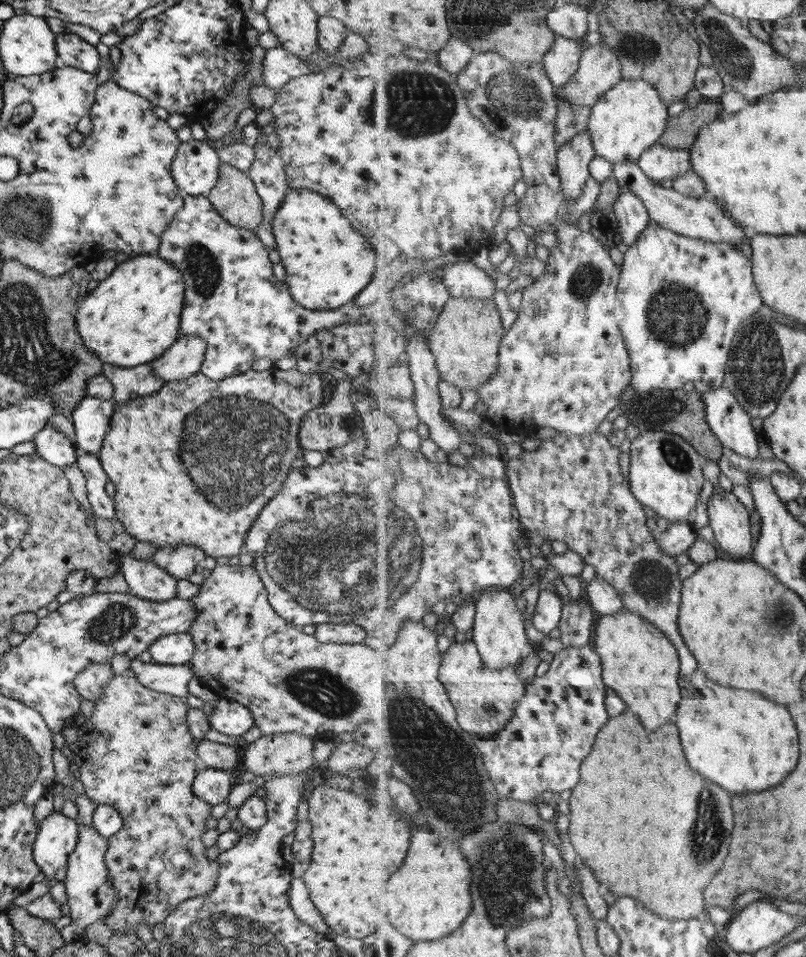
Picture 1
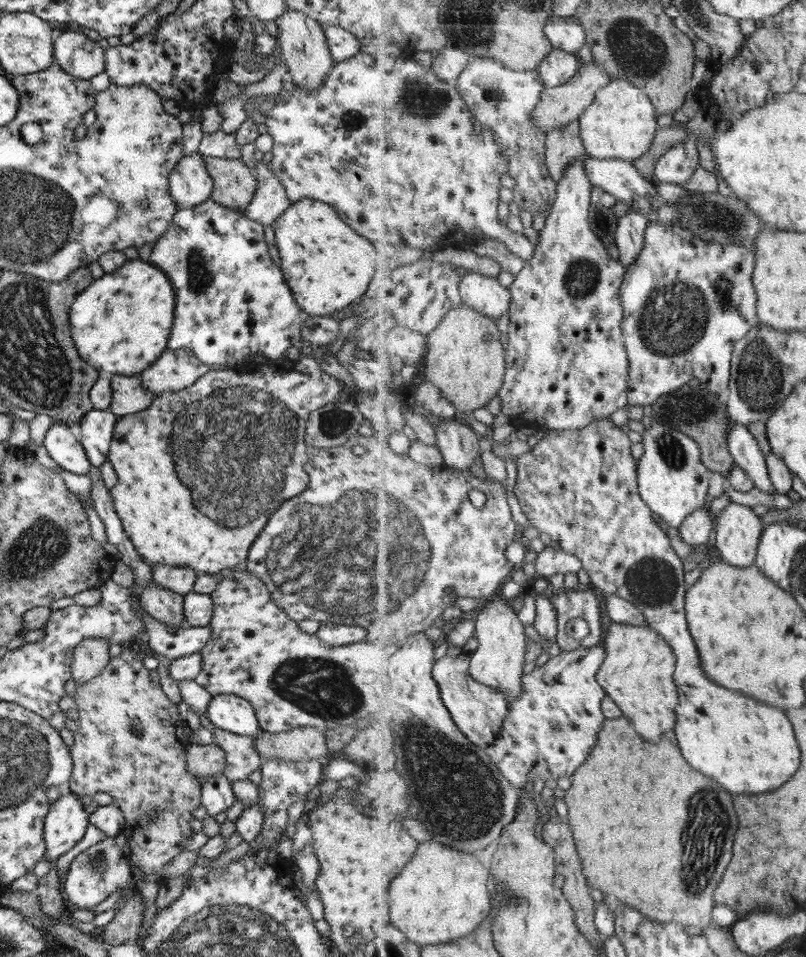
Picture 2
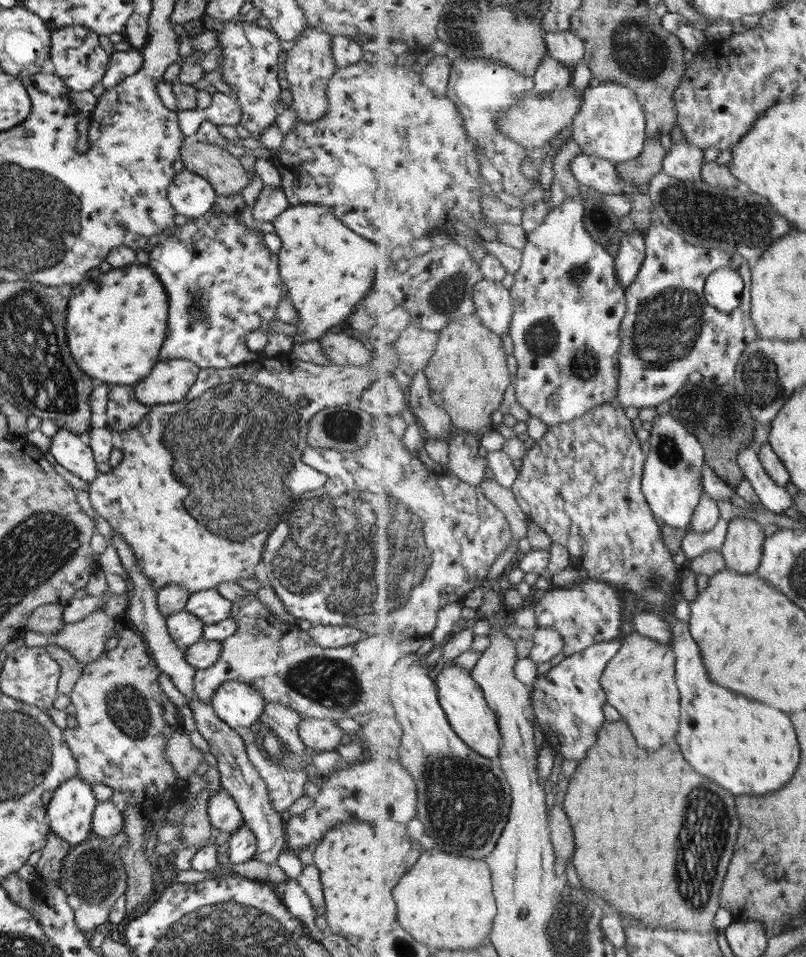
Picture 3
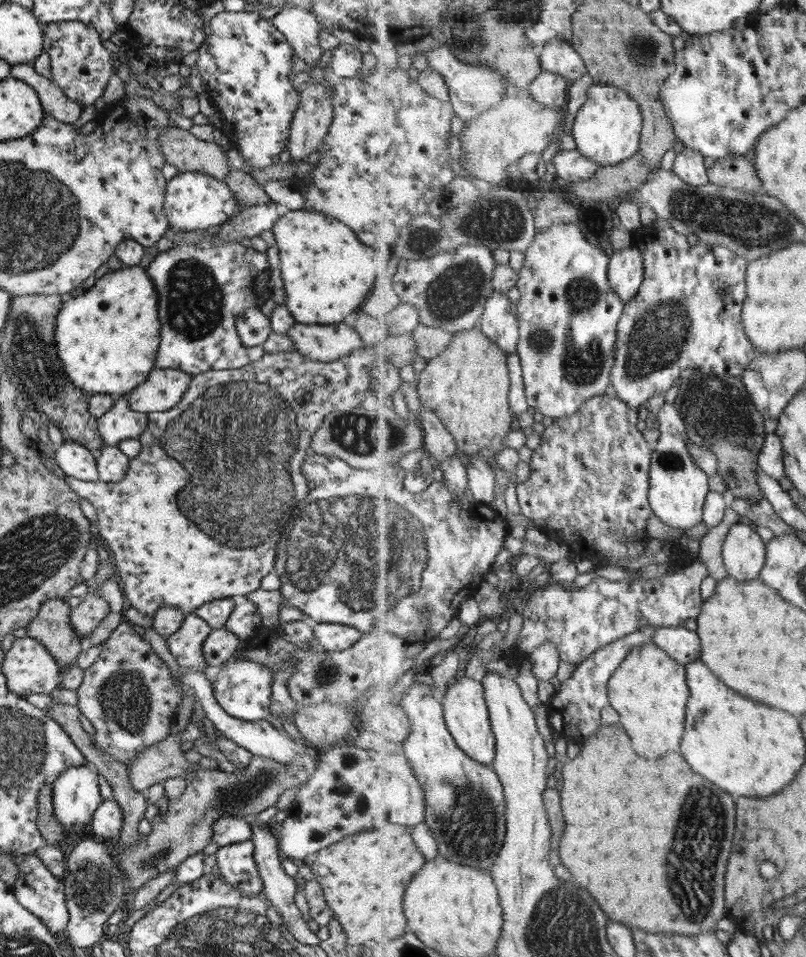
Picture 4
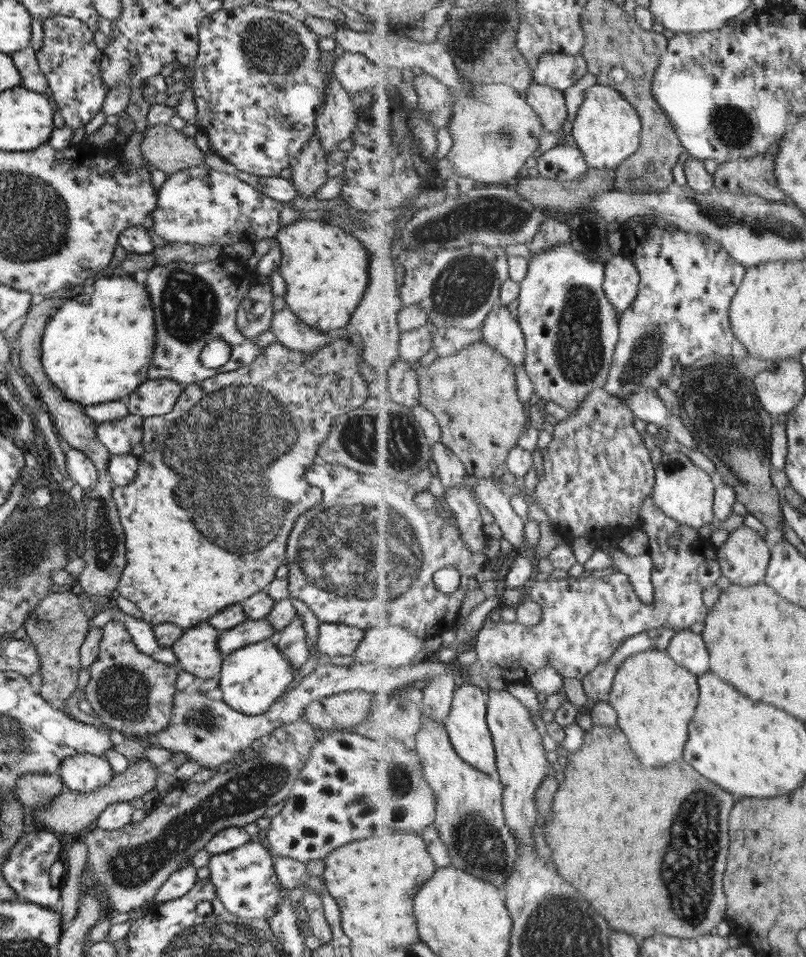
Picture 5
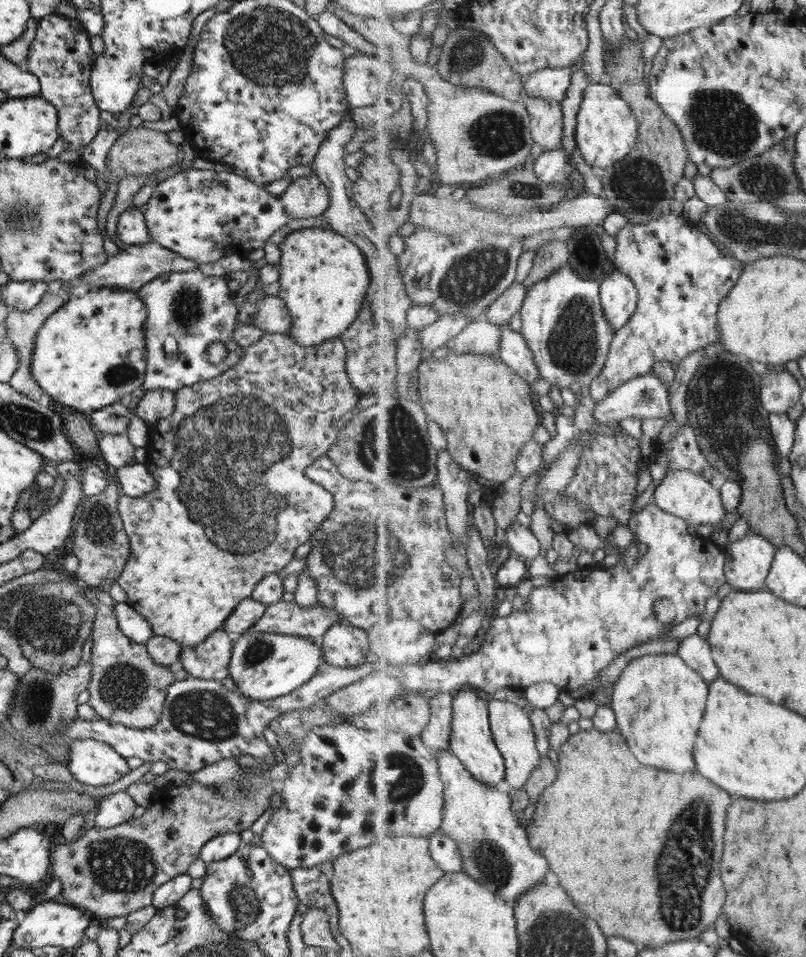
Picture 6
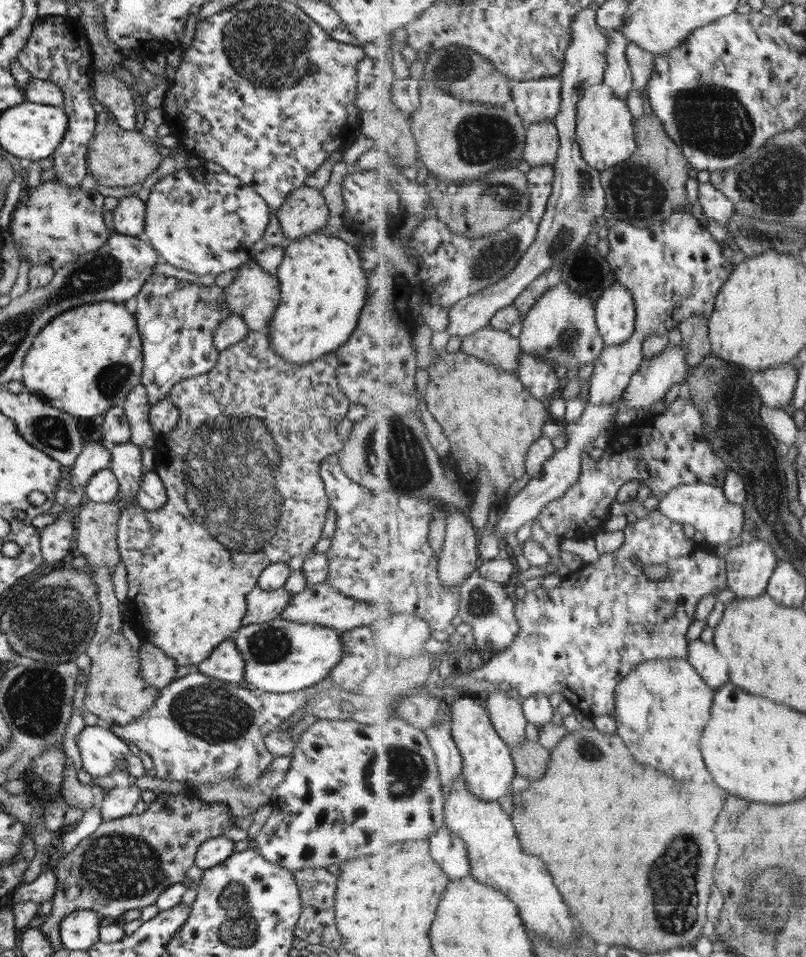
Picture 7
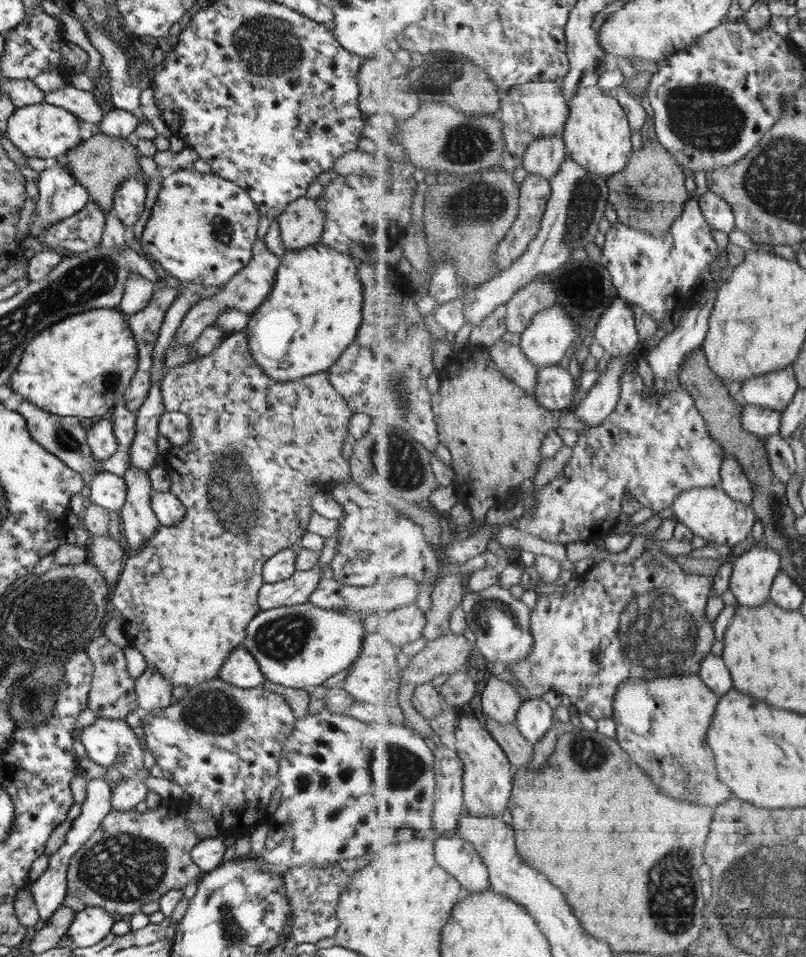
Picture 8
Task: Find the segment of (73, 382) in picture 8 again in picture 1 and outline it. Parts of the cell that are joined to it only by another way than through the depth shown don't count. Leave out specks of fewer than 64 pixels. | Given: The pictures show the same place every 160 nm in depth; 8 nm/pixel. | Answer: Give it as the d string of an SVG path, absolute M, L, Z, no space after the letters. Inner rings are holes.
M155 253L122 261L77 302L77 332L103 364L131 368L151 363L177 337L184 288L180 270Z

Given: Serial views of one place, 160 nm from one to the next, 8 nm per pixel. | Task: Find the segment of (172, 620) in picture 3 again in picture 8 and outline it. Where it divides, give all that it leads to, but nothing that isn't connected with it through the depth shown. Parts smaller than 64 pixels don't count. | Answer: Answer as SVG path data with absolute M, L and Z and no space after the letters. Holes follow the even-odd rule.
M242 646L229 652L229 656L222 660L217 678L244 689L259 687L265 680L253 657Z

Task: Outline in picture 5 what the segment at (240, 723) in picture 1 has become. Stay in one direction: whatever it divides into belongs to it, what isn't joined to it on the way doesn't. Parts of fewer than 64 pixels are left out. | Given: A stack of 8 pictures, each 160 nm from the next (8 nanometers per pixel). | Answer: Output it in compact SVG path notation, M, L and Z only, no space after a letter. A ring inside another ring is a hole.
M266 639L247 644L238 650L231 652L222 658L220 671L218 672L219 680L217 688L221 690L221 700L230 706L233 710L241 714L250 714L251 716L263 714L277 699L283 694L285 687L295 674L294 668L290 666L288 660L279 653L279 649L275 647L274 639Z

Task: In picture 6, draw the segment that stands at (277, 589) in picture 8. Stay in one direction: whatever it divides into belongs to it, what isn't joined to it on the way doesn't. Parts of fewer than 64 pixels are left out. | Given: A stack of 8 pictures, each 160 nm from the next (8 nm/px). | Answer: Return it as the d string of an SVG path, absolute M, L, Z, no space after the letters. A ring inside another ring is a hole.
M250 596L244 598L235 605L228 618L220 624L220 628L232 637L241 635L263 614L265 607Z

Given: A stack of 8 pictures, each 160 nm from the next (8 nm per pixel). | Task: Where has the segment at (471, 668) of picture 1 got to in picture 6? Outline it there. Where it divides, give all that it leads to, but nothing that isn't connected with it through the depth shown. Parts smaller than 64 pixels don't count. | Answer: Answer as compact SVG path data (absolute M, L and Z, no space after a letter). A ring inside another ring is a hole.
M475 690L460 691L454 697L450 750L463 761L477 780L484 782L485 786L495 788L501 780L506 780L505 759L492 733L488 702L480 698Z

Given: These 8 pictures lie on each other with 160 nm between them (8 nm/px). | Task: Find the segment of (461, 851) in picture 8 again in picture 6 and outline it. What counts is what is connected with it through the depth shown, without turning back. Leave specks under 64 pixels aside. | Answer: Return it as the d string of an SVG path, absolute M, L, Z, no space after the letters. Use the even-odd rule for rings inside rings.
M439 831L430 837L430 851L437 864L446 873L456 873L464 870L464 860L459 845L453 838Z

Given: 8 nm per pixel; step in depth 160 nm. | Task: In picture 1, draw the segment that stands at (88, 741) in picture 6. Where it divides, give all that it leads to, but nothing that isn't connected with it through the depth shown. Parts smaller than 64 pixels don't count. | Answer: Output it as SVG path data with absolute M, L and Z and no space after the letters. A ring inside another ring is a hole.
M53 811L41 821L32 844L32 859L40 872L43 873L44 878L48 880L49 887L64 880L67 857L74 849L77 833L78 824L76 820L65 817L59 811Z

